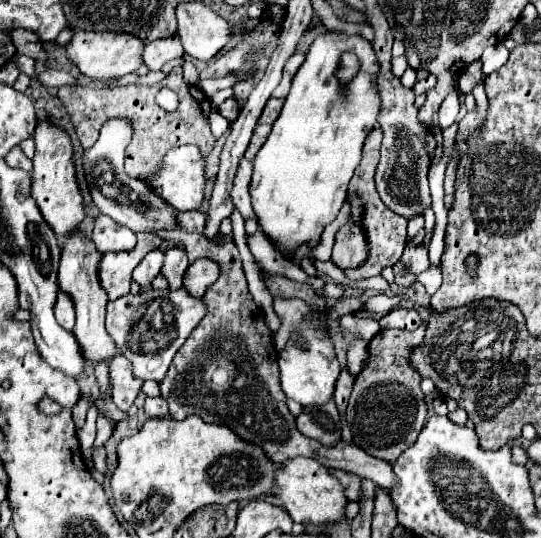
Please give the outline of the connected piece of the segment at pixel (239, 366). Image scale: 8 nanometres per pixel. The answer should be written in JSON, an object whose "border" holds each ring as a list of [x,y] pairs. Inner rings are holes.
{"border":[[[177,230],[160,231],[156,236],[180,241],[190,263],[200,257],[208,257],[220,265],[220,277],[202,297],[206,315],[194,333],[190,333],[182,349],[178,349],[166,377],[158,383],[160,397],[164,397],[170,407],[170,417],[184,419],[188,415],[198,415],[208,423],[230,427],[246,441],[262,445],[264,453],[272,461],[282,463],[292,457],[312,457],[328,469],[350,471],[374,481],[376,487],[390,489],[390,485],[394,485],[394,471],[390,469],[390,463],[368,455],[364,449],[358,449],[344,439],[332,447],[324,447],[318,441],[302,437],[294,427],[294,417],[286,407],[286,395],[280,387],[280,371],[276,365],[278,351],[274,349],[272,331],[264,321],[264,311],[256,305],[248,291],[234,235],[228,233],[220,241],[210,241],[196,232]]]}

